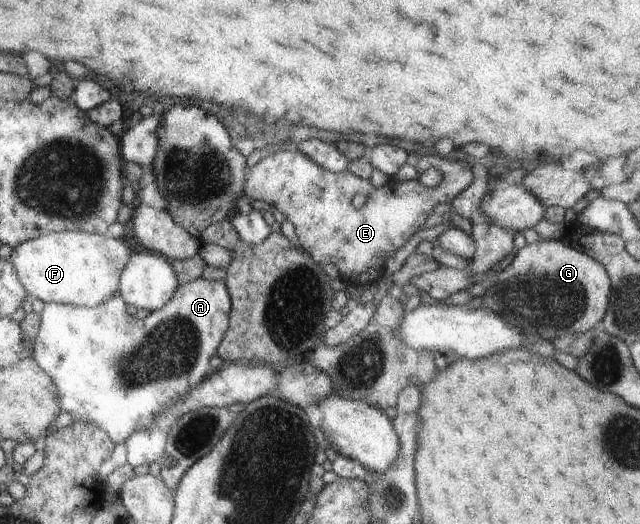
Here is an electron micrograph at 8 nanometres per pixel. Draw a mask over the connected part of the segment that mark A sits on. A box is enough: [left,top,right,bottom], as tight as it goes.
[30,274,232,444]

